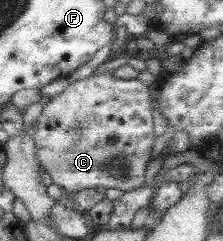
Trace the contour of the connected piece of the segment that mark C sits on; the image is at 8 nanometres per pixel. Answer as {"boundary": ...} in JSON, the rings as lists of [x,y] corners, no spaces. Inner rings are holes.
{"boundary":[[[114,68],[83,81],[70,83],[55,97],[44,100],[42,114],[36,121],[33,137],[35,155],[40,168],[50,175],[53,183],[75,194],[81,189],[119,189],[132,191],[144,186],[143,170],[151,160],[156,137],[153,123],[153,101],[148,86],[137,78],[122,80],[112,76]]]}

